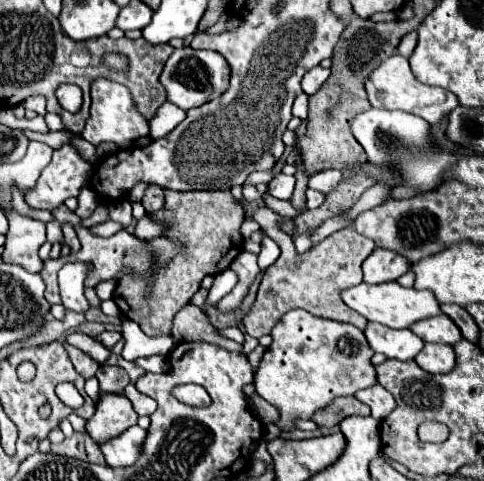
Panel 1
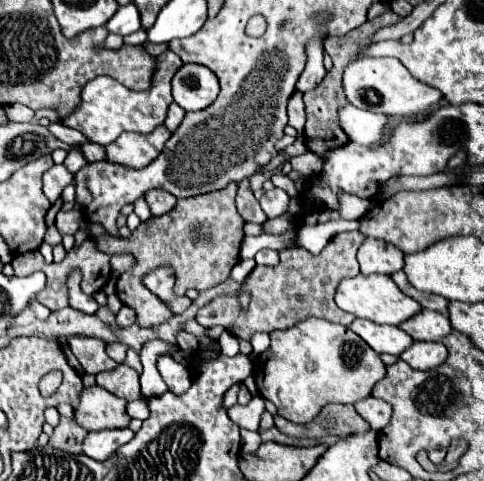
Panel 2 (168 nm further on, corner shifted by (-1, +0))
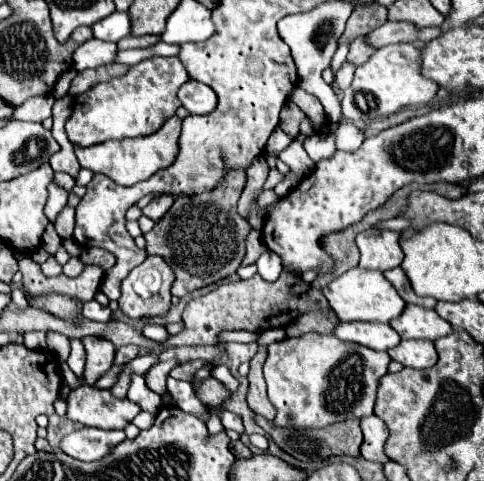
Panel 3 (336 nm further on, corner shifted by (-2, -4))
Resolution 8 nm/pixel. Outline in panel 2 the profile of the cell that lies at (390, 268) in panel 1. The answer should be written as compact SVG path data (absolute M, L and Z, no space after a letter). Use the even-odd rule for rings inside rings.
M366 238L358 250L360 270L368 274L394 274L404 268L404 254L392 244L376 238Z

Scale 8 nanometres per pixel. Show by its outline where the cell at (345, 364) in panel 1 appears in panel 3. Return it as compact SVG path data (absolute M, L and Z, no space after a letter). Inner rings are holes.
M303 334L299 338L285 338L269 346L269 356L263 366L263 376L267 382L267 394L277 408L275 424L293 428L323 428L327 424L363 418L373 414L373 404L377 398L379 380L387 374L391 358L387 352L371 350L355 342L343 342L333 334Z

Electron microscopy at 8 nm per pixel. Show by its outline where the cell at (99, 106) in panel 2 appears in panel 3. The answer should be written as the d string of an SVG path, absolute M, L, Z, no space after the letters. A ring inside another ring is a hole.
M151 56L131 66L123 76L99 82L87 92L75 96L71 118L65 122L67 138L75 146L93 146L111 138L135 138L157 132L167 118L181 106L177 90L189 80L179 58Z

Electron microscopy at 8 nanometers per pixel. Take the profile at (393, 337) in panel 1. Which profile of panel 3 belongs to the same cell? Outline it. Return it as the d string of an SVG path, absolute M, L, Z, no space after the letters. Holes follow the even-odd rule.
M341 322L333 334L345 342L357 342L373 350L389 350L401 342L389 324L379 322Z

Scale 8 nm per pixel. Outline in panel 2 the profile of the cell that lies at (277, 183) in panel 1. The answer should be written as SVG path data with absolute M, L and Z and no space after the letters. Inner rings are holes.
M272 188L272 190L264 192L264 196L260 198L260 206L262 206L262 210L266 212L268 218L276 218L276 216L286 214L288 200L290 200L290 196L286 194L286 190Z

